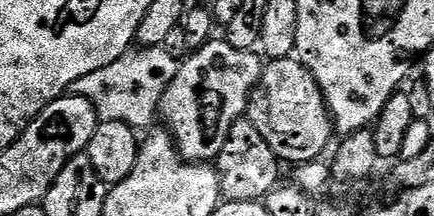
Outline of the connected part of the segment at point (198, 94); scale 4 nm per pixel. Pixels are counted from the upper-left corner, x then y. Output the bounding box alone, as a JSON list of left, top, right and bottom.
[157,40,264,164]

